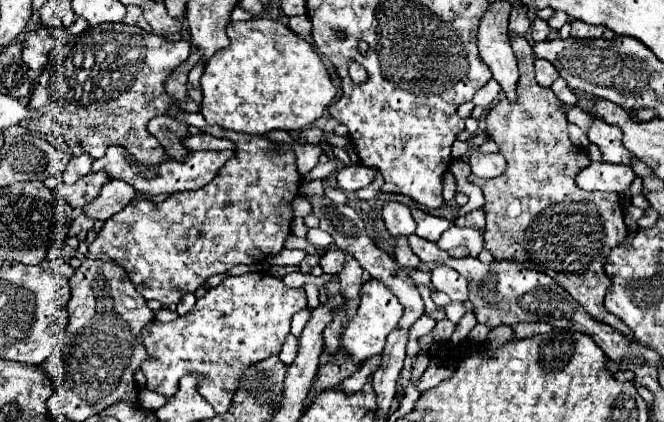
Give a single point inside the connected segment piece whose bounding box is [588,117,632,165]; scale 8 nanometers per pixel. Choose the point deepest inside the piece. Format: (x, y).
(609, 139)

